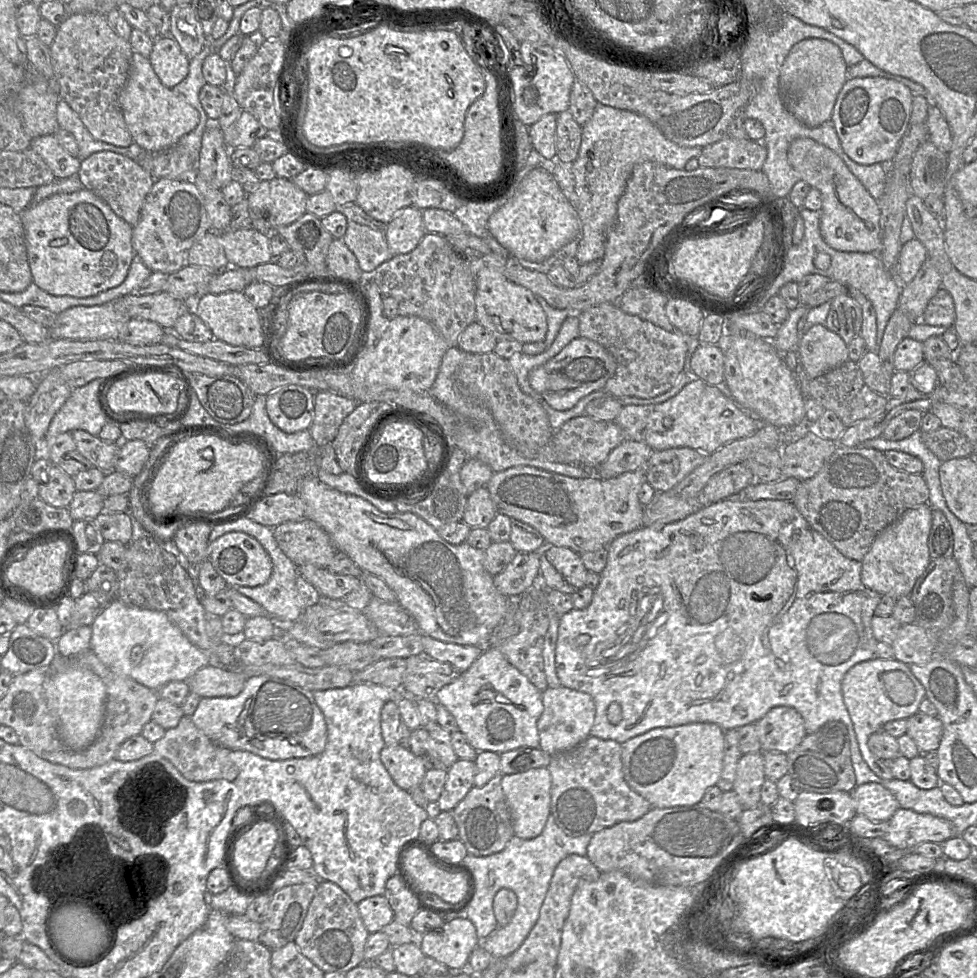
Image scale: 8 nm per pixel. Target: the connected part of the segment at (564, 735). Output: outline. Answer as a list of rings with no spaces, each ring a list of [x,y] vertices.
[[[564,686],[548,687],[542,692],[542,701],[544,710],[537,721],[541,750],[554,756],[575,748],[590,736],[596,708],[593,698],[588,693]]]

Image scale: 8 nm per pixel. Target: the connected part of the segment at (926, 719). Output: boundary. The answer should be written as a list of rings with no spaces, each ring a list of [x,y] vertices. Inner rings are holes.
[[[917,712],[907,719],[906,734],[915,742],[920,755],[938,750],[943,725],[937,716]]]

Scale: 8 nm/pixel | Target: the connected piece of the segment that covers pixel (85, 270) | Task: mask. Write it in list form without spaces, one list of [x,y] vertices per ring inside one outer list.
[[[86,189],[68,194],[55,194],[30,204],[22,213],[28,262],[33,282],[54,296],[87,298],[119,286],[127,277],[134,250],[132,230],[99,197]]]

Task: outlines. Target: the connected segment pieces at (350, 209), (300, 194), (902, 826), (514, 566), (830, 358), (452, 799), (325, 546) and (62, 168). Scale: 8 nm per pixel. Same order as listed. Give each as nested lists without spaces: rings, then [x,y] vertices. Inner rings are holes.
[[[347,203],[335,211],[346,217],[347,228],[342,240],[355,255],[364,276],[394,256],[386,241],[387,224],[368,216],[356,203]]]
[[[275,177],[272,180],[260,181],[255,191],[247,194],[252,228],[261,233],[274,233],[276,228],[287,226],[306,213],[308,195],[297,187],[292,179]]]
[[[903,808],[888,821],[888,832],[884,835],[889,844],[899,849],[914,849],[924,842],[942,845],[953,837],[953,826],[948,820]]]
[[[517,552],[513,560],[493,579],[496,589],[507,597],[522,594],[538,584],[539,580],[540,552]]]
[[[821,324],[812,326],[802,335],[797,354],[810,380],[849,360],[843,339]]]
[[[458,759],[448,770],[436,810],[452,811],[474,787],[476,764],[474,761]]]
[[[308,518],[282,523],[273,529],[273,535],[297,567],[313,564],[327,568],[336,552],[329,535]]]
[[[43,135],[33,138],[30,148],[43,159],[56,179],[77,175],[81,161],[71,156],[60,145],[55,135]]]

